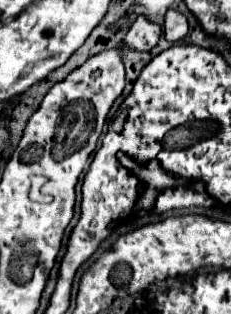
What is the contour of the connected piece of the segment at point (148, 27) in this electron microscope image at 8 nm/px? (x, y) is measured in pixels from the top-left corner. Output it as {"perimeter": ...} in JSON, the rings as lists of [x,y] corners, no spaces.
{"perimeter":[[[138,17],[126,35],[126,45],[136,51],[150,51],[158,43],[160,35],[162,35],[160,25],[150,23],[144,17]]]}

